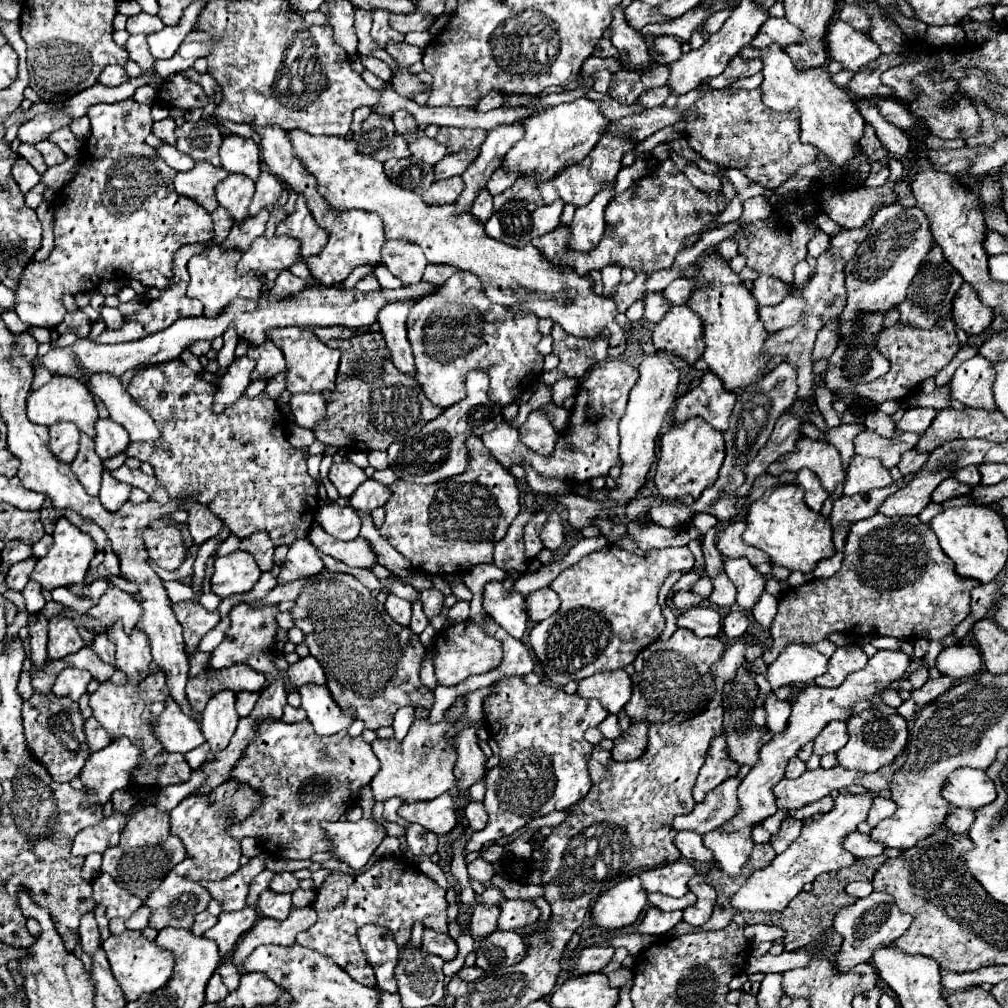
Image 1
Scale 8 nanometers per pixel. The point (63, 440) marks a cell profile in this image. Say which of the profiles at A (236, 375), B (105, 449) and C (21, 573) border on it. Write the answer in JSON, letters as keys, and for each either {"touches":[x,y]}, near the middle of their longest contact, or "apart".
{"A":"apart","B":"apart","C":"apart"}

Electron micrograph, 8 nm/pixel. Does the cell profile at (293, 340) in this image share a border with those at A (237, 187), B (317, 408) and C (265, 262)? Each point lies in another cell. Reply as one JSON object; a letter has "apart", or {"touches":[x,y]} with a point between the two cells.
{"A":"apart","B":{"touches":[306,392]},"C":"apart"}

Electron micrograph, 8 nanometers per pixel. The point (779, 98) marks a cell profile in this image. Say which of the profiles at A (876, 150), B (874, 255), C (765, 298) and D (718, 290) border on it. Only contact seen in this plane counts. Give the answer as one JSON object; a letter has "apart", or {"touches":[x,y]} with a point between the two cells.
{"A":{"touches":[862,134]},"B":"apart","C":"apart","D":"apart"}

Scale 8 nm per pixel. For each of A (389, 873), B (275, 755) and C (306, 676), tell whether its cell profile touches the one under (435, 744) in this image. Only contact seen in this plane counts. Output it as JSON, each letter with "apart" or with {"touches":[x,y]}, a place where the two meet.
{"A":"apart","B":{"touches":[378,761]},"C":"apart"}

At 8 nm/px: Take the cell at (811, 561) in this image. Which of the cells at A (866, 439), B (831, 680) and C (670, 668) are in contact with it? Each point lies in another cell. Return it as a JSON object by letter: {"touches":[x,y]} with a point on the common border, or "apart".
{"A":"apart","B":"apart","C":"apart"}

